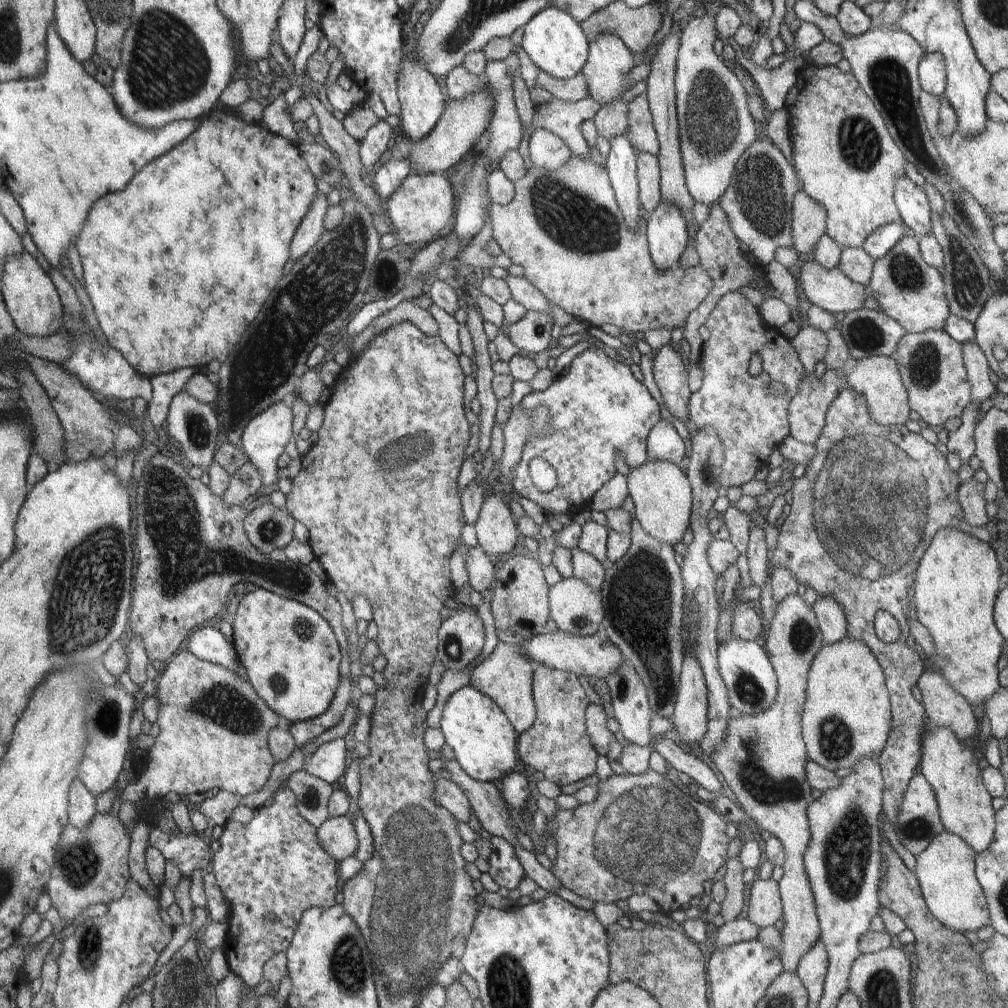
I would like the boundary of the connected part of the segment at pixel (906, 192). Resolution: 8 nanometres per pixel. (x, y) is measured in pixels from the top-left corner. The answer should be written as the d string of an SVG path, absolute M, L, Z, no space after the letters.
M906 174L896 178L894 200L901 219L914 231L915 236L933 234L932 218L930 218L931 208L926 193Z

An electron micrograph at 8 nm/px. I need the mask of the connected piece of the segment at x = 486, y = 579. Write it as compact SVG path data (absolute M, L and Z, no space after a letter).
M478 546L470 548L466 554L466 568L470 586L476 592L484 593L490 589L496 580L497 568L492 565L488 555Z

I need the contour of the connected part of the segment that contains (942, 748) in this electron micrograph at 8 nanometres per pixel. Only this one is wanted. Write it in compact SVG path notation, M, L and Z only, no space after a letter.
M929 724L921 735L921 747L920 772L934 790L944 829L962 838L975 854L984 852L994 840L995 811L974 751L960 742L952 730Z

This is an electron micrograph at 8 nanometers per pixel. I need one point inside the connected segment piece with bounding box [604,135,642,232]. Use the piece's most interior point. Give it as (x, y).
(621, 164)

